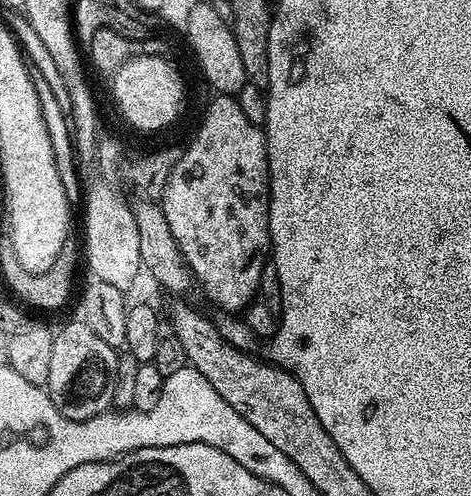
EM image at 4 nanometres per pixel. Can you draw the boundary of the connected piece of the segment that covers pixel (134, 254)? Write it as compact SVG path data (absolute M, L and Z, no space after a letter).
M95 183L87 192L85 202L85 246L87 248L87 266L96 281L112 284L124 292L134 284L142 271L141 251L139 250L139 232L133 206L111 184Z

